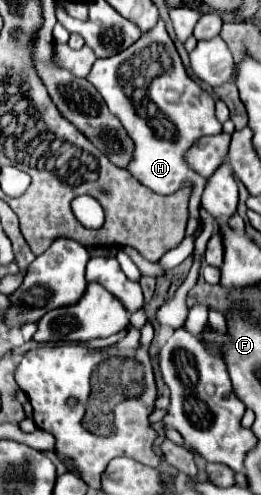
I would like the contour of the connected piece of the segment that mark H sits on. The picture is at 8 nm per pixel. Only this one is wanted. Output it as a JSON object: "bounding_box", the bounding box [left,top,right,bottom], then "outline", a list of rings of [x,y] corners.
{"bounding_box":[86,20,222,216],"outline":[[[158,20],[158,24],[152,30],[142,34],[130,48],[122,50],[120,54],[104,58],[104,60],[96,60],[90,74],[86,76],[86,80],[94,84],[94,88],[100,92],[100,96],[108,104],[110,112],[118,116],[118,120],[130,132],[130,138],[136,144],[134,158],[132,158],[132,162],[128,166],[130,174],[156,194],[174,194],[182,186],[184,180],[192,180],[194,188],[192,188],[192,194],[190,194],[190,216],[198,216],[200,196],[202,196],[204,186],[206,186],[208,180],[202,178],[198,172],[194,172],[186,164],[184,154],[198,138],[220,134],[222,124],[214,116],[214,98],[208,92],[204,92],[186,74],[184,64],[182,64],[182,60],[180,60],[180,56],[178,56],[178,52],[174,48],[174,42],[170,40],[170,36],[166,32],[164,20]]]}

